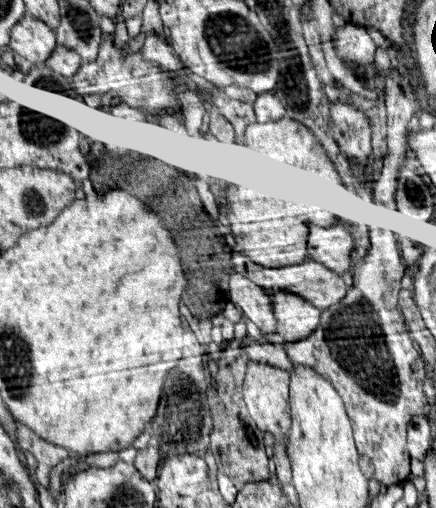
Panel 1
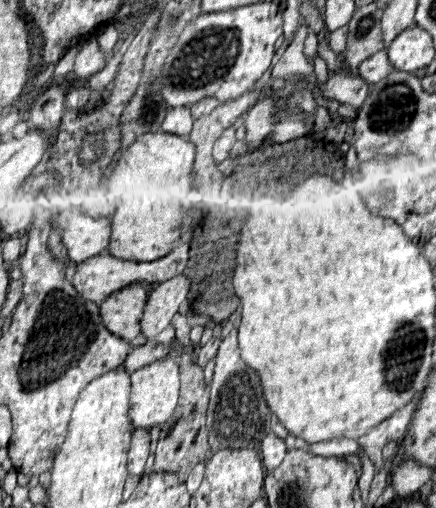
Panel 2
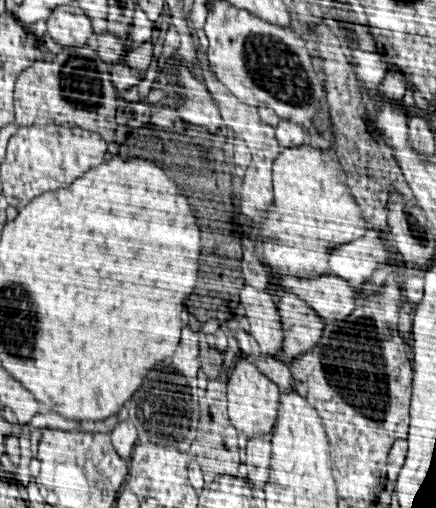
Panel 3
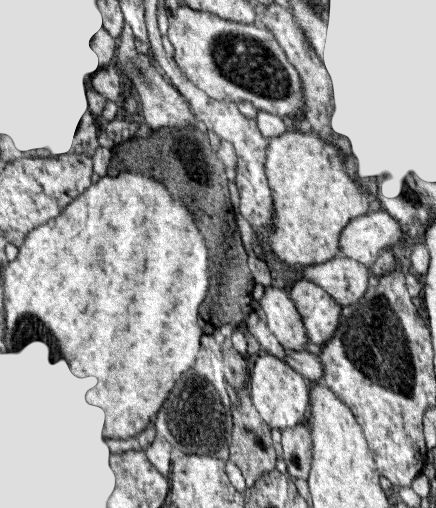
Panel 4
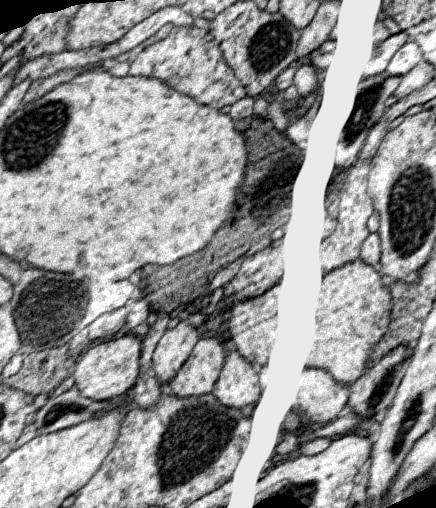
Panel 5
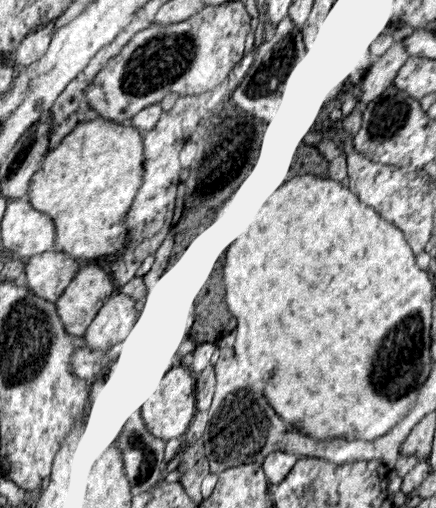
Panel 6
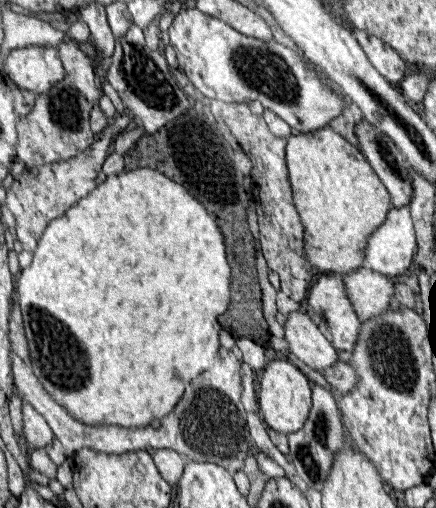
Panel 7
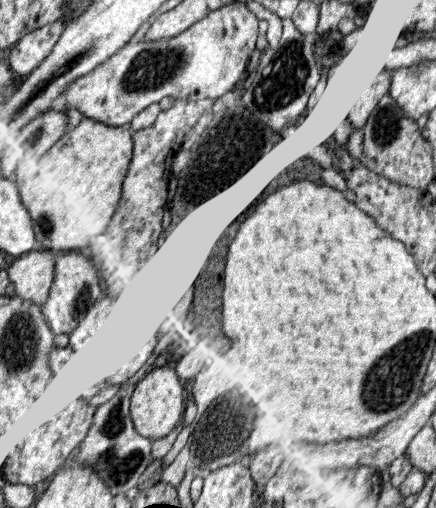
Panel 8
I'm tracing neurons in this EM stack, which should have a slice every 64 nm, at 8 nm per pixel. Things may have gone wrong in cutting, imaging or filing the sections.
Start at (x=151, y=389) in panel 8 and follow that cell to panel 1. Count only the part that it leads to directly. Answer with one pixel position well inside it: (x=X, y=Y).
(x=266, y=390)

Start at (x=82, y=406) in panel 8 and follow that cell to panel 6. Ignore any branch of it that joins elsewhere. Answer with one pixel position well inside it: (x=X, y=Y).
(x=23, y=363)

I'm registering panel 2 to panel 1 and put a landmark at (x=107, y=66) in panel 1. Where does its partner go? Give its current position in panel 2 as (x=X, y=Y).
(x=339, y=74)

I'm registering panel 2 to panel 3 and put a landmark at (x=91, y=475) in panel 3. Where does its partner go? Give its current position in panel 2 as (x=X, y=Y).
(x=296, y=495)

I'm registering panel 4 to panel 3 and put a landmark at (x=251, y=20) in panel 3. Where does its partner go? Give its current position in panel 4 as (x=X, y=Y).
(x=210, y=18)

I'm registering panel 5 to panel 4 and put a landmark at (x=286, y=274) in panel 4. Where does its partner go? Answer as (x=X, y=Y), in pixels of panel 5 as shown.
(x=216, y=321)

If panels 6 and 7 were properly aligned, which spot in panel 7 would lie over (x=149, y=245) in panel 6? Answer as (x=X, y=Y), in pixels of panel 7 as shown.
(x=271, y=253)

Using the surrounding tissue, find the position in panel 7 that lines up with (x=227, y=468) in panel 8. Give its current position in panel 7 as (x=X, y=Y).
(x=211, y=468)

